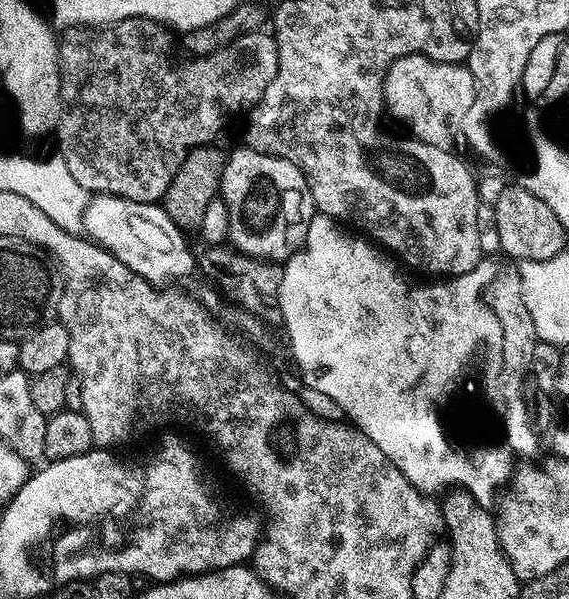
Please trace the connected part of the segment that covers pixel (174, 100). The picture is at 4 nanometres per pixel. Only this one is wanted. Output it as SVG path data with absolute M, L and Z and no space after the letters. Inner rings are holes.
M126 18L110 26L69 26L59 38L59 75L65 113L57 137L69 176L92 195L112 194L134 202L158 203L177 170L195 147L211 144L239 109L261 100L277 76L277 44L270 33L241 36L233 48L196 57L193 62L171 62L168 27L151 18Z

